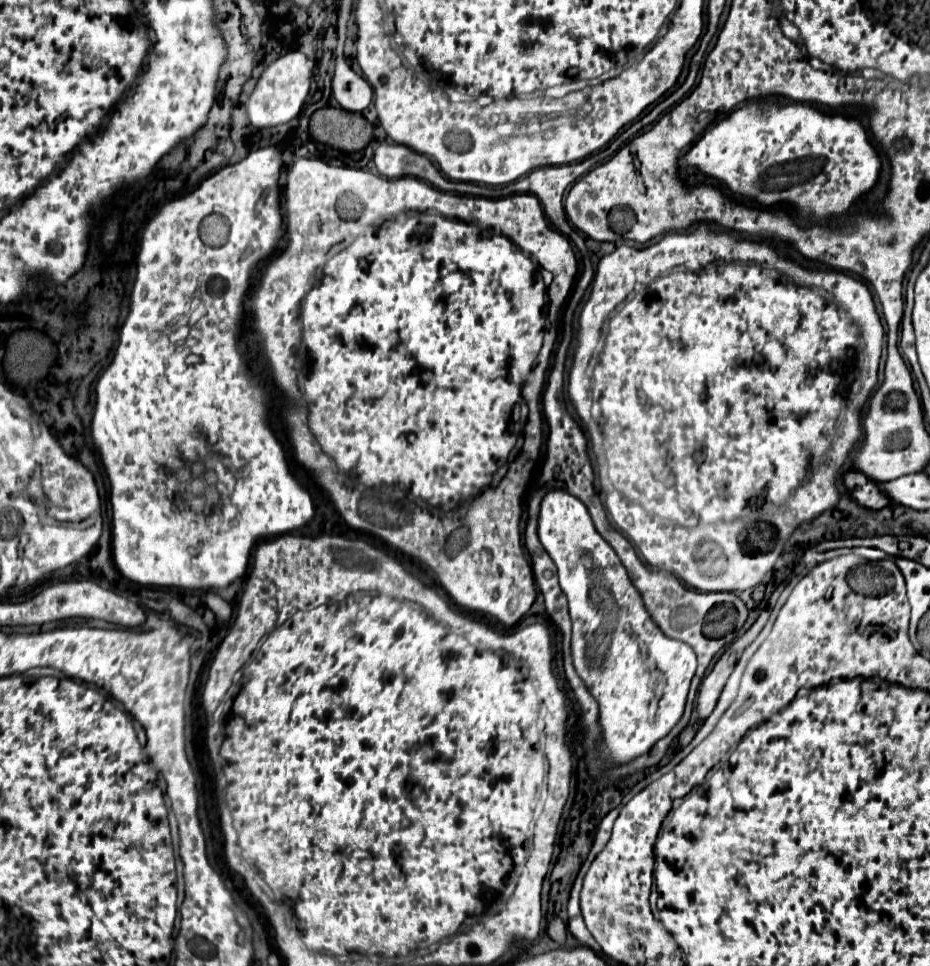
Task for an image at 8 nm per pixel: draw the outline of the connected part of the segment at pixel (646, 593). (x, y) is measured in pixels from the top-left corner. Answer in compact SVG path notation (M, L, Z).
M611 528L611 546L613 550L617 552L617 556L621 558L633 586L639 590L641 598L643 598L643 604L649 612L649 616L653 618L653 622L659 626L659 630L669 636L669 638L675 638L675 640L681 640L685 644L689 644L695 654L697 654L697 672L695 672L695 678L691 682L691 694L689 694L689 704L693 702L693 696L697 694L697 686L709 666L709 662L713 660L713 656L723 650L731 640L733 640L733 634L727 634L725 638L719 638L719 640L713 640L713 638L707 638L703 636L701 628L703 628L703 620L705 620L705 614L709 612L709 608L715 604L715 602L721 602L721 594L713 594L713 592L697 592L697 590L691 590L691 588L685 588L673 574L663 571L651 571L647 566L637 558L633 546L629 544L629 541L623 537L618 531L615 532Z

